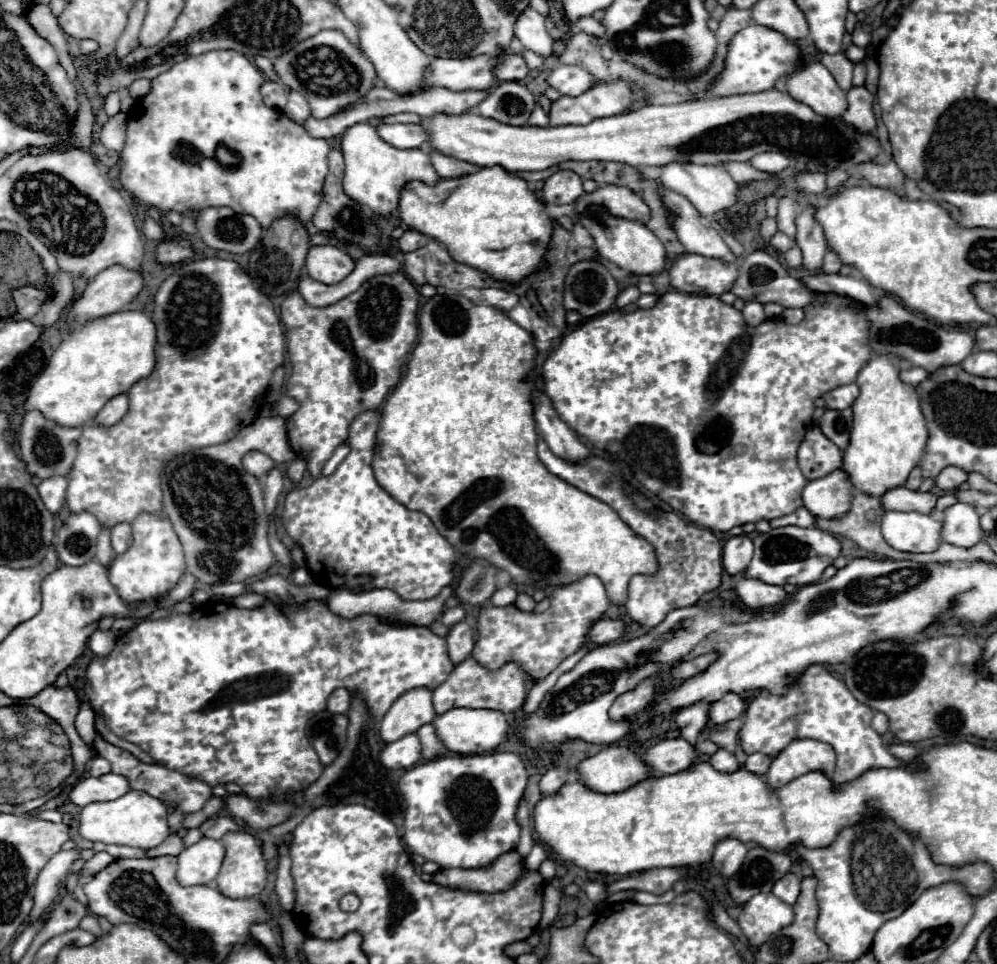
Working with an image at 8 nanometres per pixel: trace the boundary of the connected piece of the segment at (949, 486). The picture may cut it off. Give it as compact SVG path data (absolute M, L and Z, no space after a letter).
M947 466L947 468L935 478L935 484L937 484L941 490L949 490L949 492L953 492L953 490L959 488L965 480L967 480L967 472L965 472L963 468Z

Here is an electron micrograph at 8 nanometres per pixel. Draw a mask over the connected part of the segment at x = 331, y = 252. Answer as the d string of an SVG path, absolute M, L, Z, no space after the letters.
M311 246L307 260L305 260L305 272L309 278L323 282L323 284L337 284L349 272L353 272L355 262L353 258L345 252L339 250L337 246Z

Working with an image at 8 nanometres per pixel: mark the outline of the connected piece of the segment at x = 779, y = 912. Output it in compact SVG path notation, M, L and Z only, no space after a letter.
M771 892L757 894L743 906L737 922L751 944L763 944L771 934L793 922L793 908Z

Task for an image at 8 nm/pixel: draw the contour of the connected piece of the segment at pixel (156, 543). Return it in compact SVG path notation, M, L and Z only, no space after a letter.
M141 514L133 524L133 546L109 566L109 580L125 602L149 602L165 596L185 572L181 542L167 518Z

